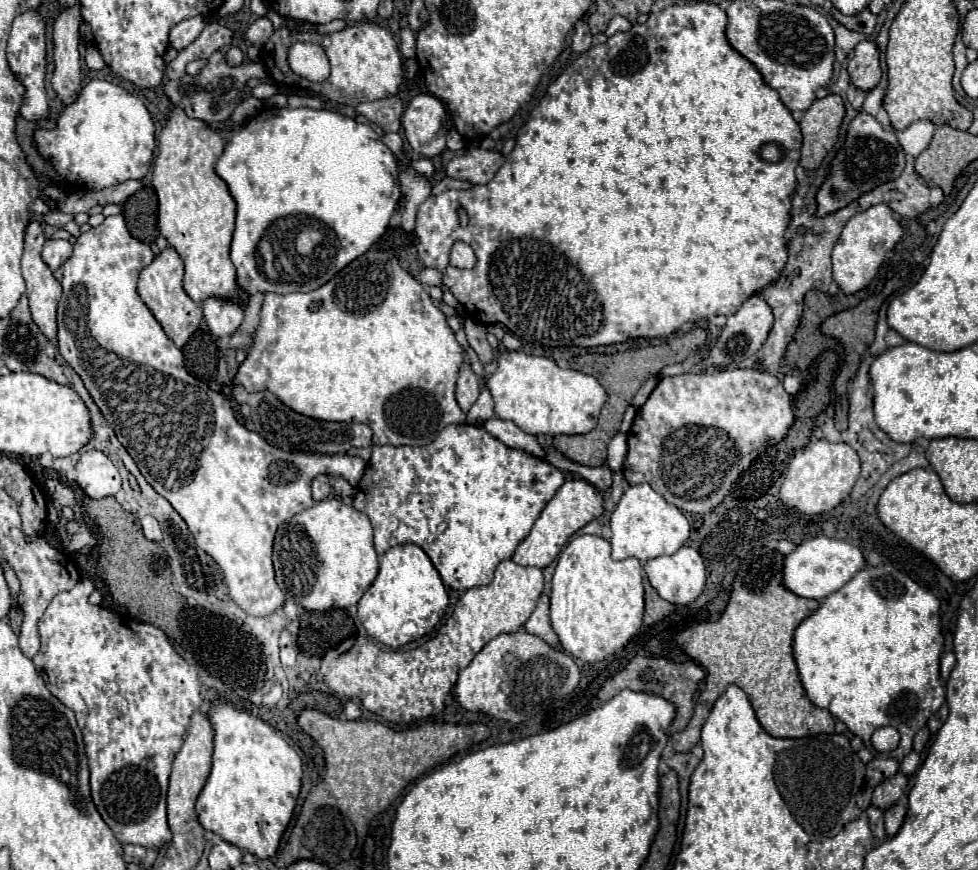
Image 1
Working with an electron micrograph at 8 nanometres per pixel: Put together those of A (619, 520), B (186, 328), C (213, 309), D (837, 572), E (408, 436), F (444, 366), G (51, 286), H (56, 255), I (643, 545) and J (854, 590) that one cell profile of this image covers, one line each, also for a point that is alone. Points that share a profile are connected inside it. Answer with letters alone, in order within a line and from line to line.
A I
B
C
D
E F
G
H
J

